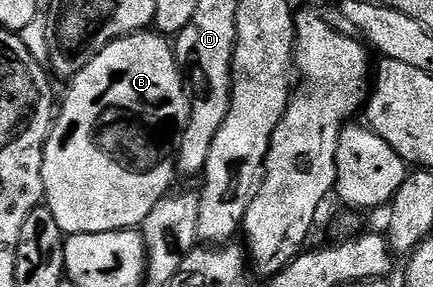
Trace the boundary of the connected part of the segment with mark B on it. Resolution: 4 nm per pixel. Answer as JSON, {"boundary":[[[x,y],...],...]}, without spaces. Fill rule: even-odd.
{"boundary":[[[154,30],[121,36],[96,53],[69,84],[70,93],[57,109],[42,151],[44,206],[66,236],[137,229],[152,214],[152,206],[171,191],[176,141],[190,117],[192,100],[171,41]]]}

